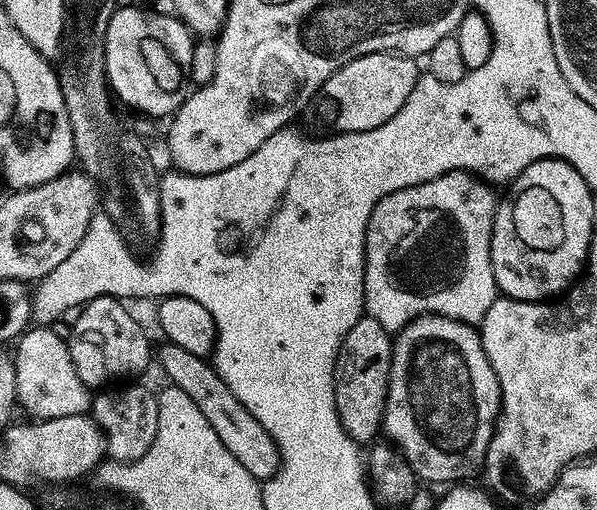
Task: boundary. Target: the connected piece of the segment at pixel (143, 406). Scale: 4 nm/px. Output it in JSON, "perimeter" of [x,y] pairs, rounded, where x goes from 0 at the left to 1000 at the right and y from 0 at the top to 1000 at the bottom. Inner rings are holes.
{"perimeter":[[[216,755],[164,765],[152,782],[152,816],[178,861],[181,898],[198,900],[194,906],[203,912],[240,896],[240,888],[253,880],[253,865],[260,865],[260,849],[266,841],[263,775],[243,759],[209,757]],[[189,763],[191,767],[183,767]]]}

